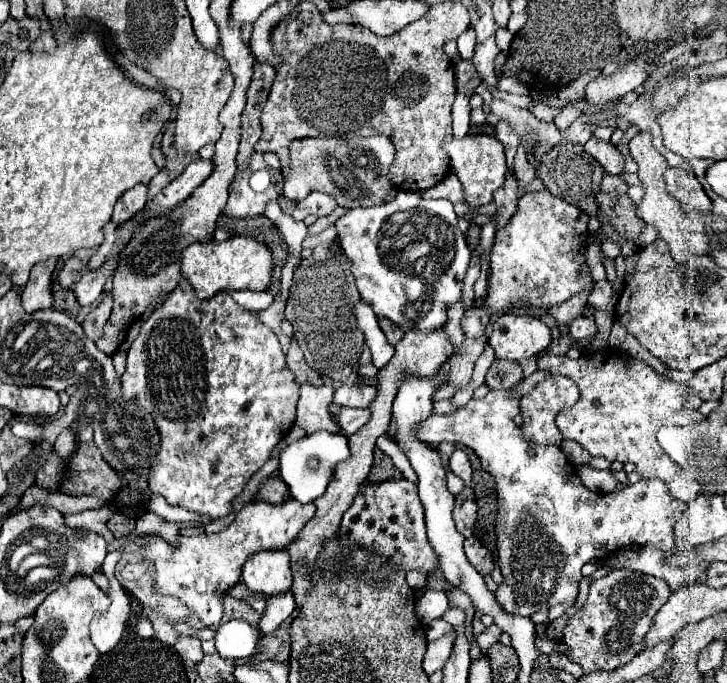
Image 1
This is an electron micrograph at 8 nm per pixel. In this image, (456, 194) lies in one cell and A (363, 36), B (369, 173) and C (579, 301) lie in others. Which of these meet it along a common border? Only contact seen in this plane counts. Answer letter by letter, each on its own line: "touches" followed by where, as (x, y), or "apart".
A: touches (435, 184)
B: apart
C: apart

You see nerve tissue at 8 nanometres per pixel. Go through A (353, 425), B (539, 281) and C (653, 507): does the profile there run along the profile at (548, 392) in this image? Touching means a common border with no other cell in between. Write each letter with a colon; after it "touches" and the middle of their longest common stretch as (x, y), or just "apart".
A: apart
B: apart
C: touches (534, 441)

